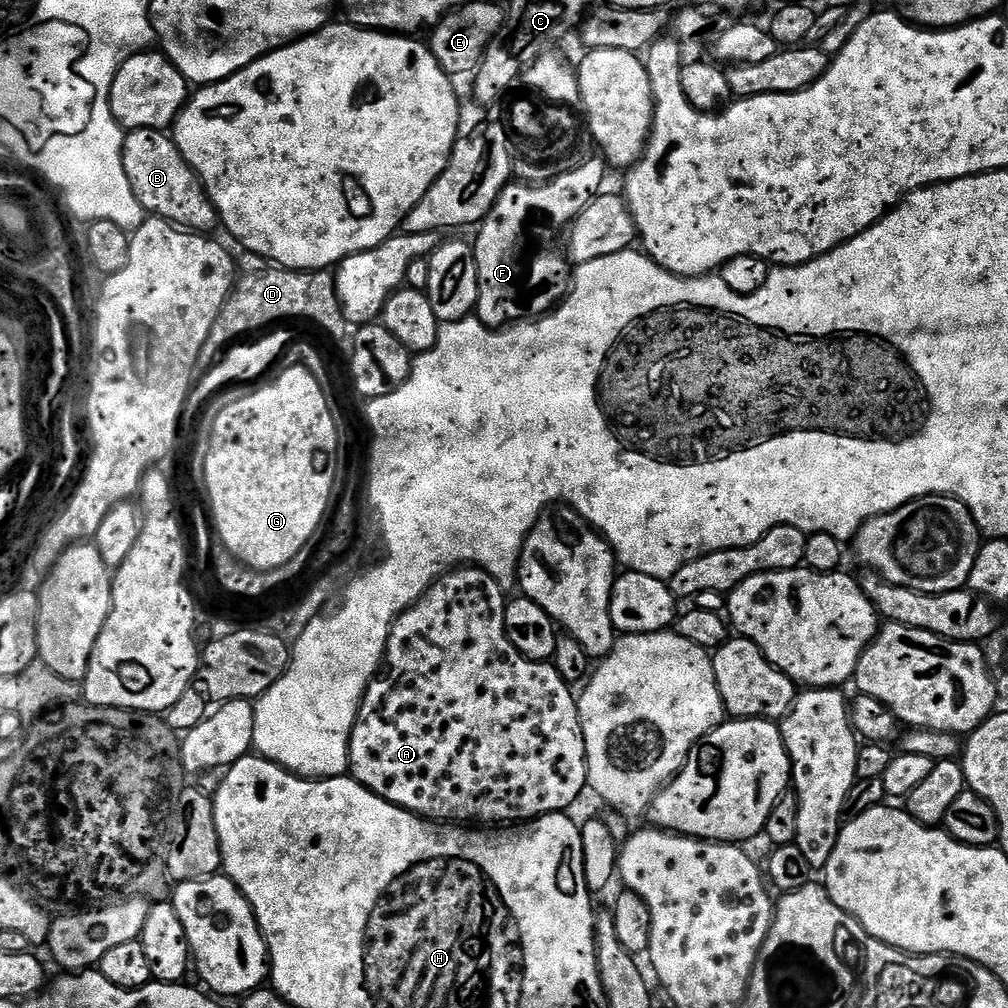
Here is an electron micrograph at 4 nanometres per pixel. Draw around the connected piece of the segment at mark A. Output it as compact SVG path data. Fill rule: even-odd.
M461 566L455 570L449 570L439 577L429 588L402 613L398 619L392 623L392 629L388 631L388 641L384 651L384 662L378 675L368 683L368 689L364 692L364 699L360 702L360 709L356 715L356 721L350 734L348 743L348 766L350 775L355 783L362 785L373 792L377 798L390 802L393 806L404 808L411 815L423 816L428 822L461 822L465 820L468 826L508 826L511 820L515 822L534 822L540 816L550 816L553 814L564 814L569 811L568 807L579 798L588 788L588 763L586 762L586 746L582 738L582 726L580 725L580 705L573 689L558 674L555 663L541 662L539 660L527 660L527 658L515 648L510 642L510 638L504 629L504 606L506 595L502 589L501 581L491 576L489 572L484 572L481 568L475 566Z

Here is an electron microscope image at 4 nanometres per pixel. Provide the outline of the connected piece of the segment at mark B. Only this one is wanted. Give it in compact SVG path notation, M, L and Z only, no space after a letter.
M158 128L131 129L124 138L124 169L145 213L201 234L211 233L211 228L217 227L218 217L212 199L167 131Z

